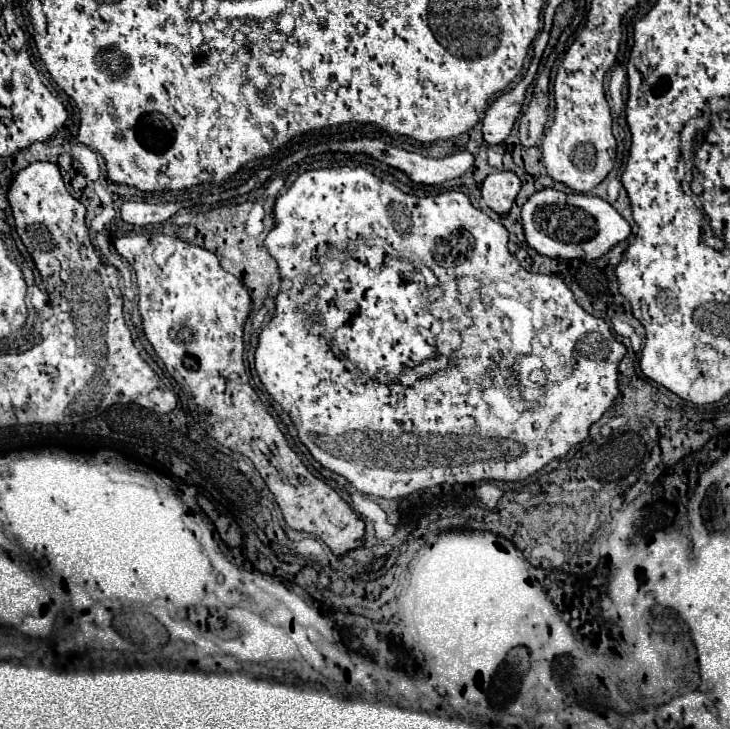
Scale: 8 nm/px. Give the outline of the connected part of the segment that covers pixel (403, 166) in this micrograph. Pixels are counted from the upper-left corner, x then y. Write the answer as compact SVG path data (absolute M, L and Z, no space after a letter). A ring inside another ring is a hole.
M362 138L357 139L357 141L347 141L347 143L343 143L343 145L337 145L335 149L337 149L337 151L345 151L345 153L367 153L367 155L375 157L377 161L381 161L381 163L385 163L385 165L391 165L391 167L395 167L395 169L405 171L405 173L411 177L411 181L423 183L423 185L441 185L441 183L445 183L445 181L449 181L449 179L461 177L461 175L465 175L465 173L473 167L473 163L475 163L475 157L473 157L467 149L465 149L465 151L457 151L457 153L453 153L453 155L449 155L449 157L433 159L433 157L423 157L421 153L409 153L409 151L405 151L405 149L399 149L399 147L395 147L395 145L391 145L391 143L385 143L385 141L377 138Z

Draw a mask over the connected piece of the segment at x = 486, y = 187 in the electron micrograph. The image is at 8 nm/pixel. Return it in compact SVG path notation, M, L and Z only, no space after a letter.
M495 171L483 181L481 193L489 209L495 213L509 213L519 189L521 181L513 171Z

